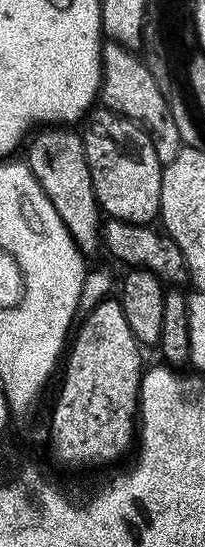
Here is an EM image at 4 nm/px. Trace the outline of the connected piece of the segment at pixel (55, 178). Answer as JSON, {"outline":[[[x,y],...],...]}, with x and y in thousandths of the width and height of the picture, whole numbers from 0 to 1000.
{"outline":[[[229,230],[176,239],[127,258],[122,298],[161,325],[180,325],[200,347],[220,347],[239,369],[259,369],[259,384],[298,391],[298,406],[317,406],[317,420],[337,420],[366,448],[390,461],[439,464],[493,453],[493,382],[454,347],[454,325],[434,318],[434,296],[415,289],[405,250],[380,239],[346,239],[366,238],[327,230]]]}

